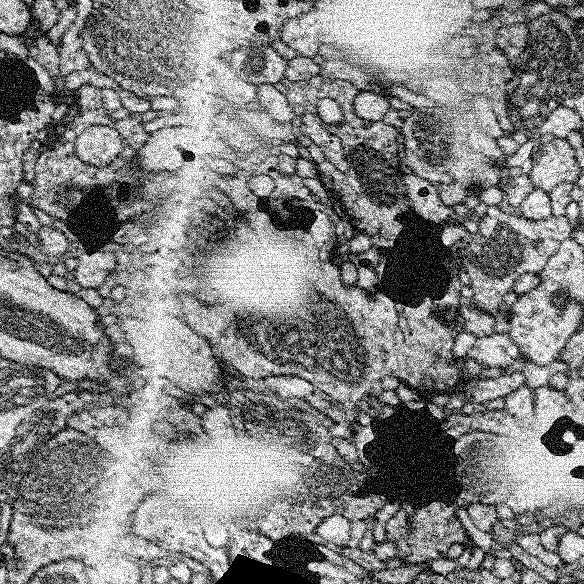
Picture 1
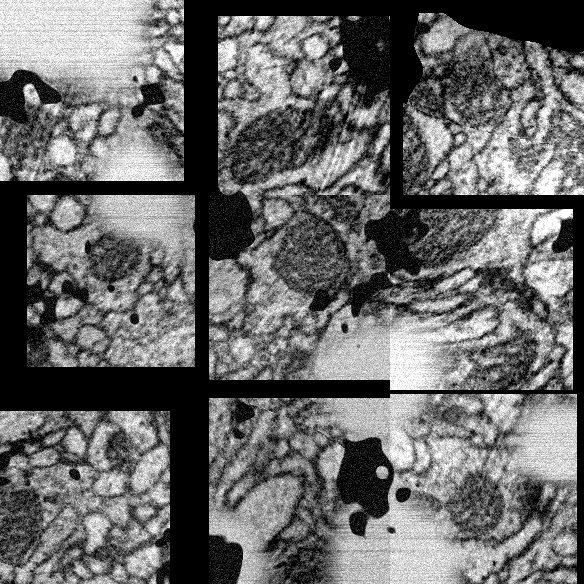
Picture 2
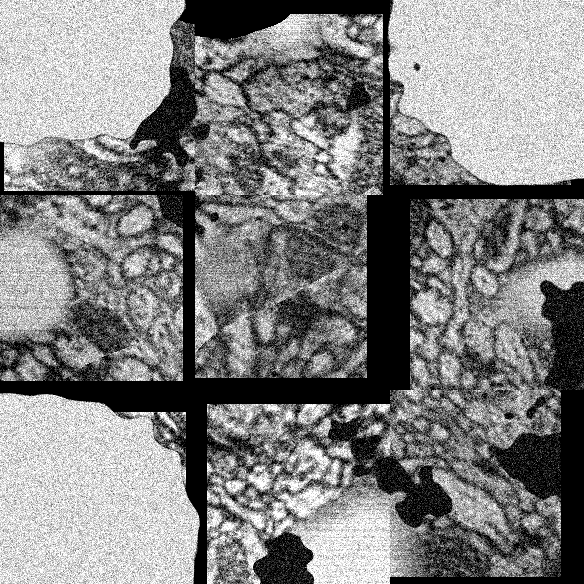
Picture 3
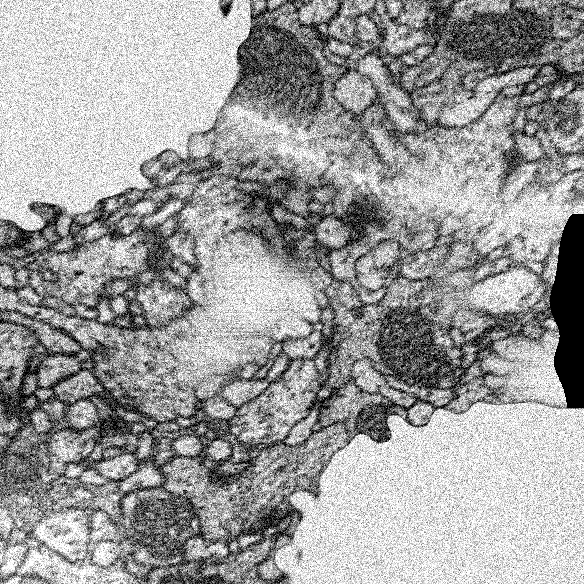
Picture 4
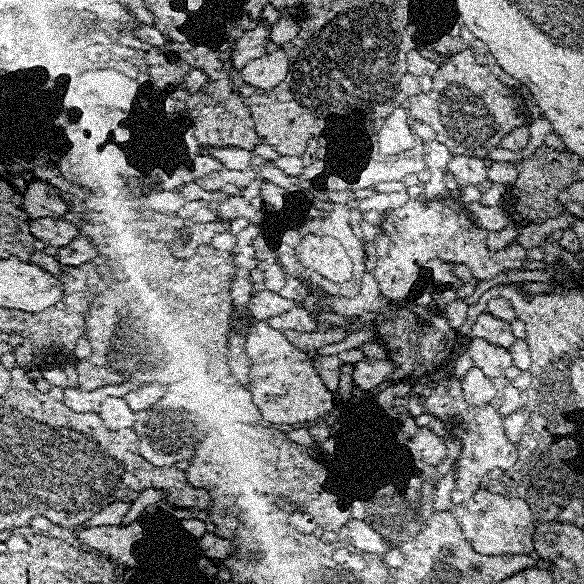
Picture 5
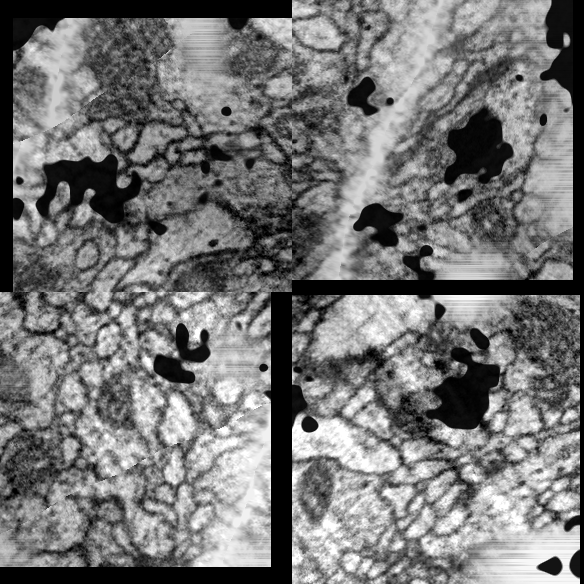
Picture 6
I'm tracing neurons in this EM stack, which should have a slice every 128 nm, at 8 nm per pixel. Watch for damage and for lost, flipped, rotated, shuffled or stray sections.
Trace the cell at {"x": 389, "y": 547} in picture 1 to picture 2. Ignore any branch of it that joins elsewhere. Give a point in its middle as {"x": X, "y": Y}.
{"x": 474, "y": 560}

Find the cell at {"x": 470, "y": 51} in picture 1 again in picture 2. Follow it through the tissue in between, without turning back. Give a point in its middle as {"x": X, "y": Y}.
{"x": 558, "y": 57}

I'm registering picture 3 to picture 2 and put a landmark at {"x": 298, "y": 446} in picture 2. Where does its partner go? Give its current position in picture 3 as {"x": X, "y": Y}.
{"x": 434, "y": 454}

